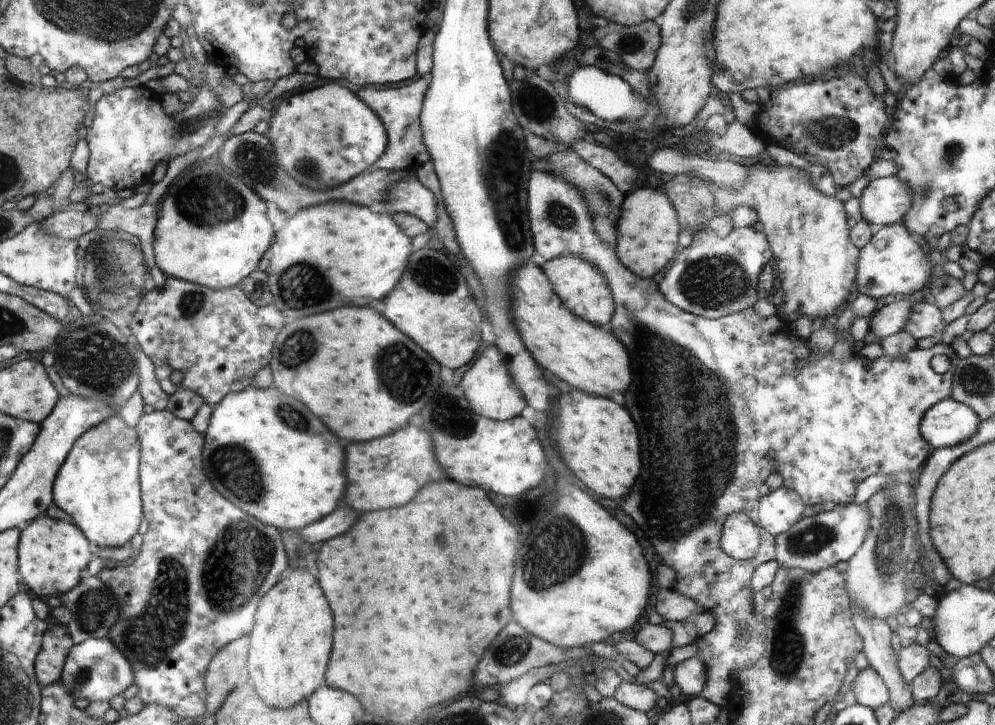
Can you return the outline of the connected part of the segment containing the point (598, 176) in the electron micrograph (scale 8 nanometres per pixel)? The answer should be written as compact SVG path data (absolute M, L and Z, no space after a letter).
M564 150L550 155L547 159L534 158L533 161L535 162L535 170L556 173L564 180L578 187L589 206L595 231L603 239L610 239L615 243L616 223L618 222L618 217L621 215L621 206L625 197L623 192L620 192L620 190L614 186L614 183L609 178L606 178L599 170L586 164L586 162L576 154L576 151Z

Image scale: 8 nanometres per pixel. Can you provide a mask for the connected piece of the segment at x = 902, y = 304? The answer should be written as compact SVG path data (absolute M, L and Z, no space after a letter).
M912 298L909 301L907 299L897 300L894 303L886 304L870 320L869 330L874 333L876 338L881 338L881 340L902 331L906 324L911 304L915 299Z

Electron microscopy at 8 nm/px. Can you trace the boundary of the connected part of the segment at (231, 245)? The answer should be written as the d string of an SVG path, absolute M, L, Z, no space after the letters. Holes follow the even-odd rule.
M204 162L182 178L178 176L162 198L153 248L156 264L166 276L216 290L234 287L257 269L262 254L272 244L274 229L266 216L264 200L220 165ZM166 230L172 236L166 236Z

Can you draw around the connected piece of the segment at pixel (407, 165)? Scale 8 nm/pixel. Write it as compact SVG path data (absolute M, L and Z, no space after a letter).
M430 74L423 78L400 88L386 88L377 90L376 88L365 87L357 93L362 100L368 100L372 108L376 108L376 114L380 120L384 120L384 128L388 128L388 148L381 156L380 164L372 164L368 170L378 170L380 168L388 171L402 170L415 174L416 170L430 160L430 155L423 141L421 131L420 115L423 107L424 97L429 87Z

